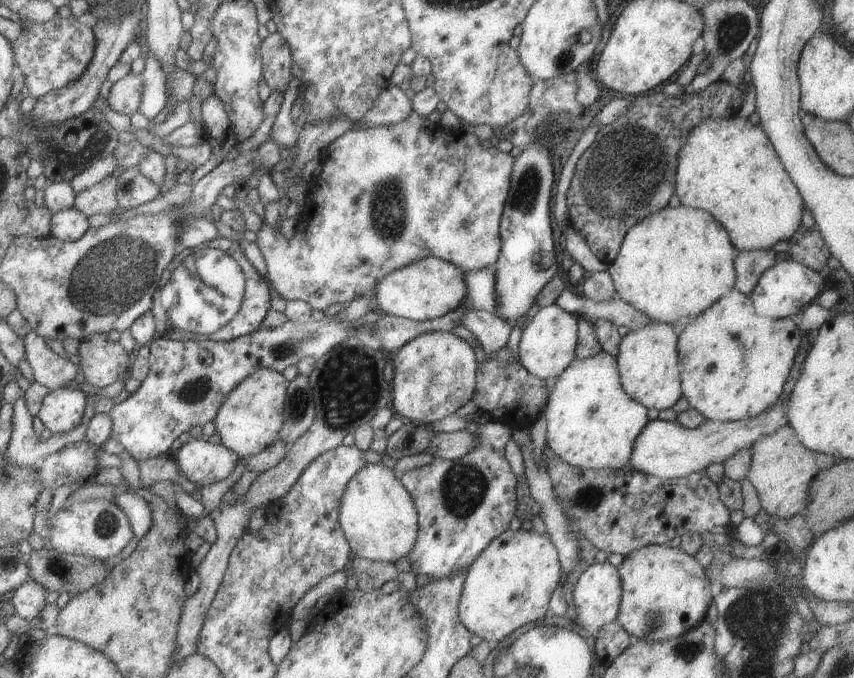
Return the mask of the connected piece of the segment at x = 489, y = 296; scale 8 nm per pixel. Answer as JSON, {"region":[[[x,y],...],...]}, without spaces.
{"region":[[[493,267],[481,268],[464,273],[465,278],[465,301],[464,304],[471,306],[473,310],[491,312],[497,315],[497,300],[495,294],[495,275]]]}

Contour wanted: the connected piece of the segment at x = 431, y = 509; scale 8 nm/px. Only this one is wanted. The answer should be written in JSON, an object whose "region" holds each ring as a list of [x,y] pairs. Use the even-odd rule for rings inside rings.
{"region":[[[490,420],[478,423],[475,430],[477,444],[456,459],[435,459],[429,464],[403,472],[398,478],[405,490],[411,496],[417,512],[417,536],[413,548],[409,552],[411,573],[425,574],[432,580],[441,580],[449,574],[461,572],[477,558],[477,555],[487,548],[493,538],[509,529],[509,520],[517,508],[515,490],[516,476],[503,455],[505,445],[512,436],[512,430],[505,422]]]}

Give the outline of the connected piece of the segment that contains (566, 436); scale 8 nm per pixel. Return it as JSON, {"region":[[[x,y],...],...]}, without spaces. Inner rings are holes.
{"region":[[[605,351],[589,358],[573,358],[569,366],[553,380],[544,408],[547,451],[572,467],[583,469],[619,469],[631,456],[631,448],[639,432],[647,424],[647,409],[629,398],[621,388],[616,358]]]}

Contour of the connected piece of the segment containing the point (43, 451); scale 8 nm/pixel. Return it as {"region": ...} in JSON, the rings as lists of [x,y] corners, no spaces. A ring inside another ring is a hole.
{"region":[[[86,394],[85,398],[85,408],[82,420],[79,425],[75,426],[67,432],[61,432],[61,434],[52,434],[48,439],[44,440],[36,436],[31,428],[31,418],[25,402],[23,402],[23,396],[17,398],[12,405],[12,416],[10,417],[12,422],[12,431],[10,434],[10,439],[8,440],[7,448],[2,452],[2,455],[5,456],[5,463],[15,464],[19,468],[25,468],[25,466],[34,468],[35,462],[38,458],[44,458],[48,454],[57,452],[61,448],[65,448],[68,444],[83,440],[85,438],[85,431],[89,420],[95,416],[94,412],[94,403],[100,398],[98,394],[88,395]]]}

